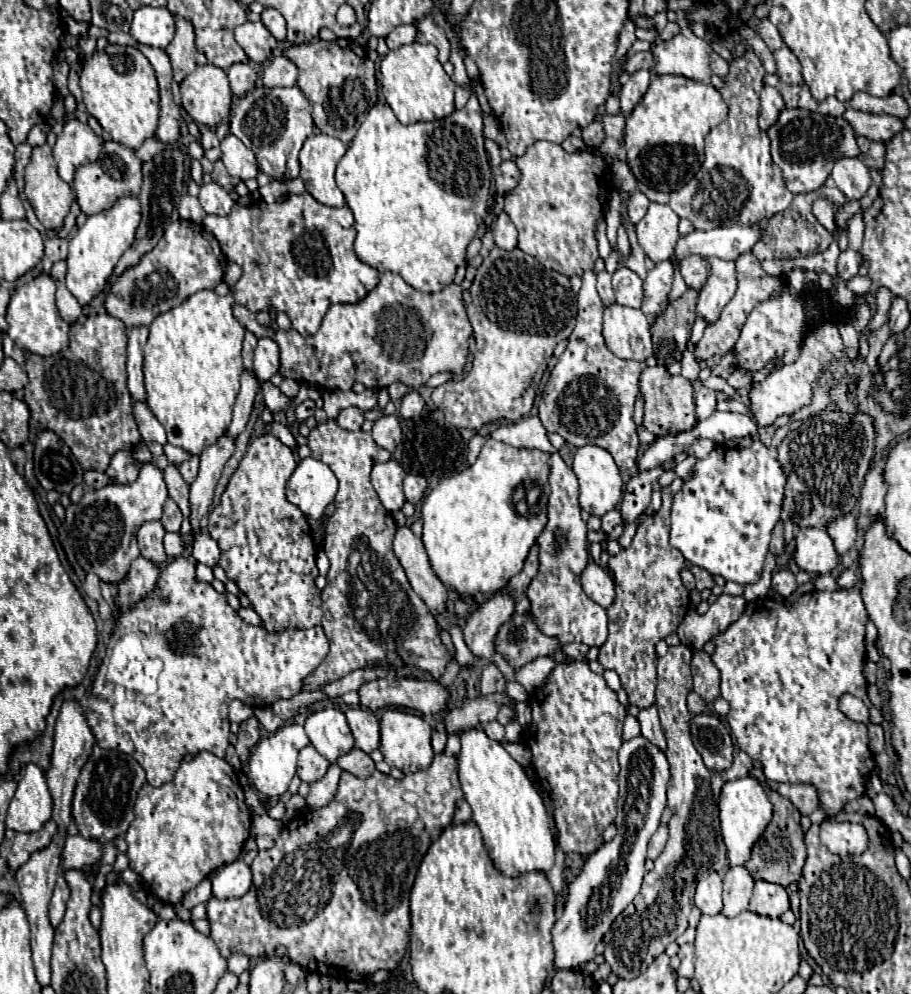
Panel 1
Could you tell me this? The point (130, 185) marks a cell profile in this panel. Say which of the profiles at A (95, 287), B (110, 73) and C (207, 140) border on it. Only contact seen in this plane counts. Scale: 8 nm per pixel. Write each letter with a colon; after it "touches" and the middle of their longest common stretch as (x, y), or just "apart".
A: touches (113, 204)
B: touches (121, 143)
C: apart

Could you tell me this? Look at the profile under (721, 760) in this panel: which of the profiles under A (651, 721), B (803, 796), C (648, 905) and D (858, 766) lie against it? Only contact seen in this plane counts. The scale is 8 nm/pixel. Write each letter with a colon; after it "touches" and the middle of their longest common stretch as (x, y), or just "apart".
A: apart
B: apart
C: touches (695, 747)
D: touches (731, 734)

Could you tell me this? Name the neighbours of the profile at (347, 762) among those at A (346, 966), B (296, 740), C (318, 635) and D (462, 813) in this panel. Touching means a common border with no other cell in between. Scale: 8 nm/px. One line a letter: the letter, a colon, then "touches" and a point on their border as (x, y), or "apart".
A: touches (357, 776)
B: apart
C: apart
D: apart

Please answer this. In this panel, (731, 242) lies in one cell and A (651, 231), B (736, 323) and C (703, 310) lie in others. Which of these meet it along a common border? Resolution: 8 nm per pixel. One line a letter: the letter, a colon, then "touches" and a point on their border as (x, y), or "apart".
A: touches (673, 247)
B: touches (742, 254)
C: touches (720, 258)

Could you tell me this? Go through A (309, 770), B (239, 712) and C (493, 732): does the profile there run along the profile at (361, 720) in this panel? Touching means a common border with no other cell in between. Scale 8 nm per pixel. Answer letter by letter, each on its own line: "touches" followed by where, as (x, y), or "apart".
A: apart
B: apart
C: apart

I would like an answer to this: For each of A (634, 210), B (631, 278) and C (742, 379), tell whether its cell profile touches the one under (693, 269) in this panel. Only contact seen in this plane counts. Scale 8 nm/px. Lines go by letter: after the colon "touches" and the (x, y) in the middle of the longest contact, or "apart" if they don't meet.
A: apart
B: apart
C: apart

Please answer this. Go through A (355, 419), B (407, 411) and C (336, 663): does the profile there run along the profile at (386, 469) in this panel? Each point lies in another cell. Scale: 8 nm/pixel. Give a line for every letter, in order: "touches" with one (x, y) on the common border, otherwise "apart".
A: apart
B: apart
C: touches (373, 485)

